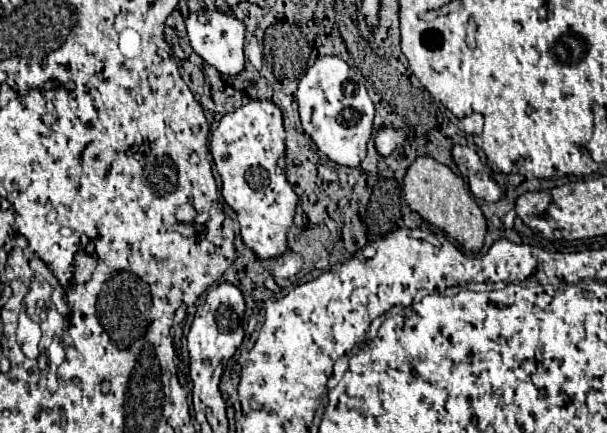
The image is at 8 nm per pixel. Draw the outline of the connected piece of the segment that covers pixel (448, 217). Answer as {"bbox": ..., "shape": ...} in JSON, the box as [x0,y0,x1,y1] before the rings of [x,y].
{"bbox":[403,157,487,251],"shape":[[[417,157],[403,177],[403,193],[407,205],[415,213],[419,213],[427,223],[443,229],[451,239],[461,243],[465,249],[479,251],[483,247],[487,231],[483,211],[471,197],[467,183],[459,175],[455,175],[447,165],[431,157]]]}

